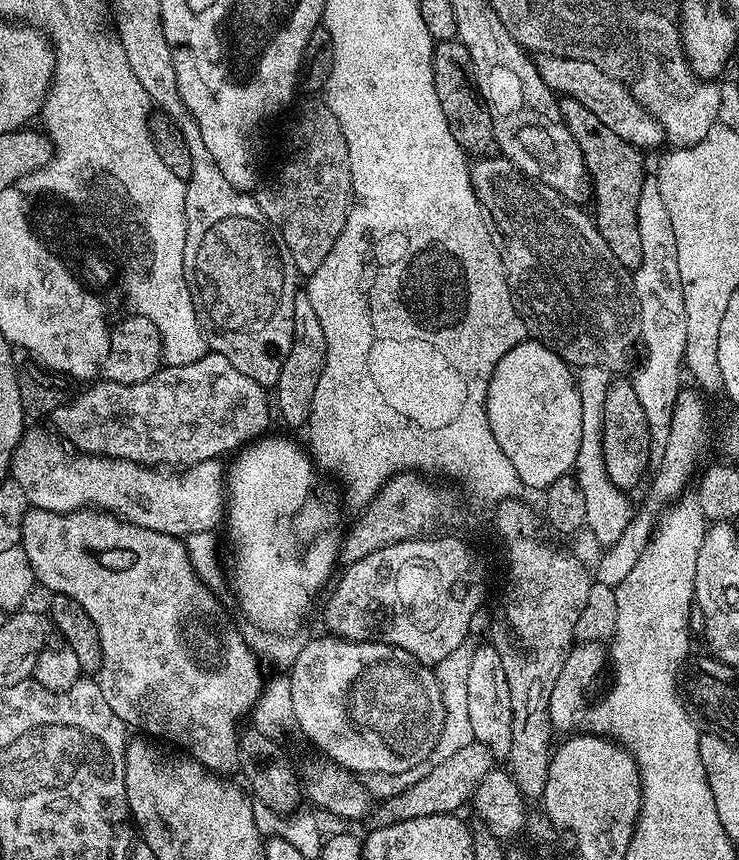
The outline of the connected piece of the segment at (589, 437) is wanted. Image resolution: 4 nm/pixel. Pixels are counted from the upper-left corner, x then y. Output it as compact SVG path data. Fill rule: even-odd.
M586 366L575 373L578 394L582 398L582 442L578 446L578 458L574 475L578 486L582 486L582 494L586 494L586 528L592 531L592 536L601 546L609 546L617 542L618 538L625 533L626 526L630 525L630 520L634 513L634 504L627 500L618 485L607 476L606 462L603 461L603 407L606 401L606 392L611 384L606 384L607 368L602 366Z

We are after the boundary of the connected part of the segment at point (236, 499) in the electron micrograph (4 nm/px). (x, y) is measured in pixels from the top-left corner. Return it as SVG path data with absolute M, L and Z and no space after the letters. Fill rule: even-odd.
M272 435L257 438L239 449L234 456L236 461L226 472L226 525L228 540L232 543L232 556L236 559L232 588L236 591L241 610L254 623L263 626L276 622L280 614L301 617L308 614L308 607L319 594L320 587L328 579L333 579L332 567L337 567L342 539L341 501L337 489L316 484L318 469L313 457L303 447L300 449L284 436Z

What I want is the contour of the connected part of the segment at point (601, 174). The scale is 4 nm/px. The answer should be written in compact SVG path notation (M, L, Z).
M564 98L559 105L564 125L570 134L574 134L574 142L578 142L578 150L582 150L586 170L592 179L596 229L618 262L622 262L624 268L635 270L642 262L642 237L638 234L638 194L642 194L646 179L645 153L626 142L626 138L618 138L618 134L614 134L614 130L610 130L610 126L604 125L597 116L590 114L582 102Z

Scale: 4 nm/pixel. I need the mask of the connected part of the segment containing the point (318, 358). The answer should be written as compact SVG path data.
M297 291L294 298L294 342L286 362L282 362L282 374L274 389L274 408L292 428L303 429L310 418L310 406L314 406L314 390L318 390L318 378L322 378L322 366L326 366L326 334L314 306L310 306L307 291Z

